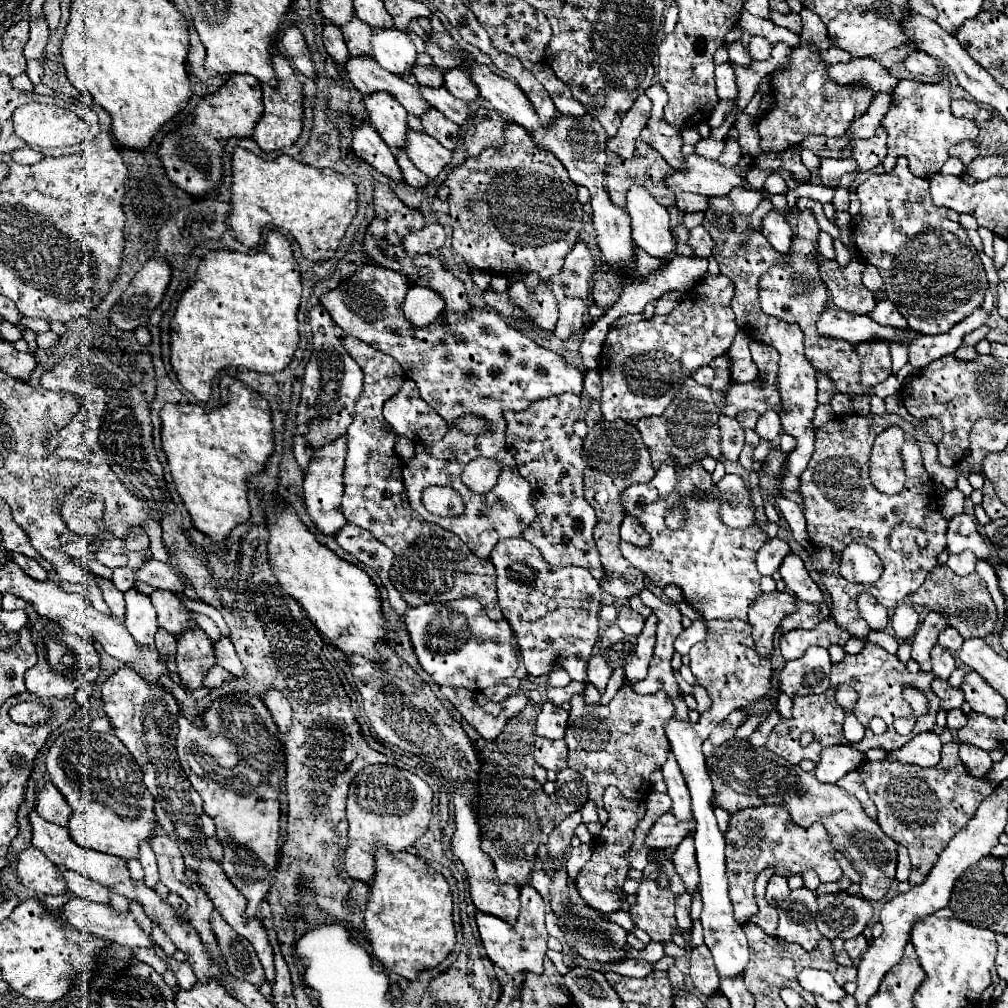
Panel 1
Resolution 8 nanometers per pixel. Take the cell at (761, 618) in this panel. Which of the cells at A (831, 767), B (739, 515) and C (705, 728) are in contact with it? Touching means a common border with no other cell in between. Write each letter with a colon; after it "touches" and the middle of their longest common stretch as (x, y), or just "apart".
A: apart
B: apart
C: touches (753, 642)

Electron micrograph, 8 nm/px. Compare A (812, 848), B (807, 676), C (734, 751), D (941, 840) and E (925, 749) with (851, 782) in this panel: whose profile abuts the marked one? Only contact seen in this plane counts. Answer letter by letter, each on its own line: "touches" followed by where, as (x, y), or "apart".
A: apart
B: apart
C: touches (857, 800)
D: touches (868, 794)
E: apart

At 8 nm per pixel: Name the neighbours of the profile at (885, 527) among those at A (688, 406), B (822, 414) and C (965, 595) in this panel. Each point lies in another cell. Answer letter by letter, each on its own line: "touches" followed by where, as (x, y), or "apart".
A: apart
B: touches (825, 423)
C: touches (921, 583)

